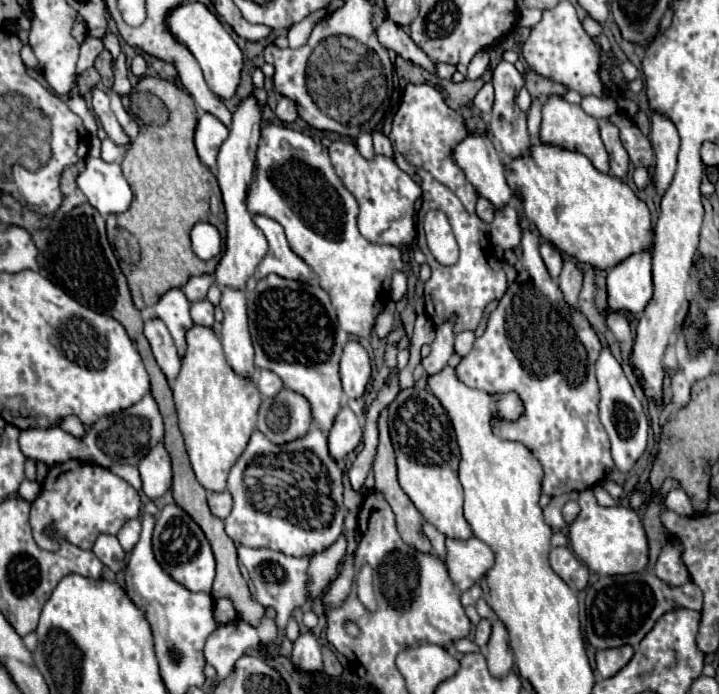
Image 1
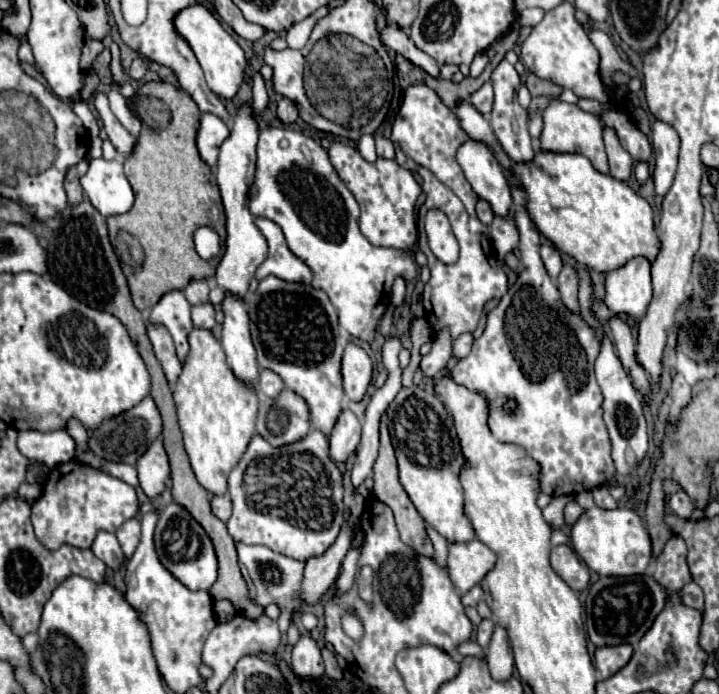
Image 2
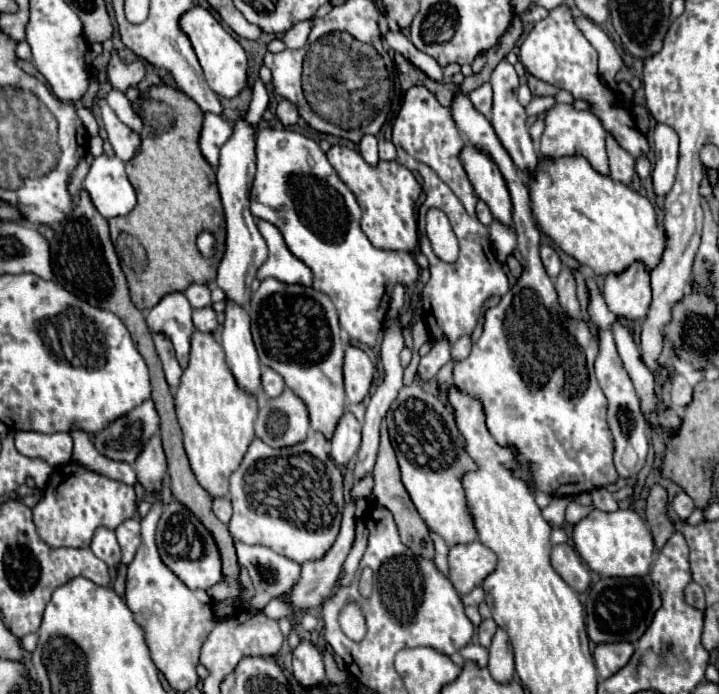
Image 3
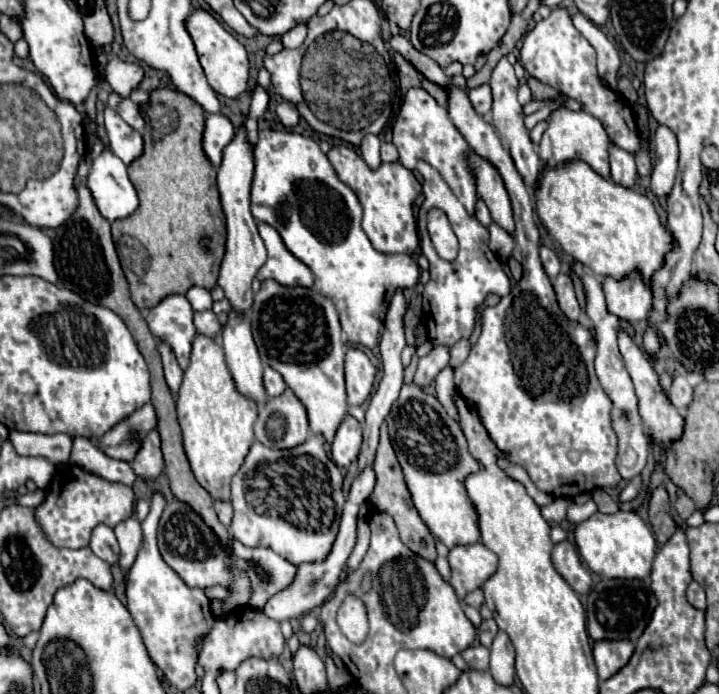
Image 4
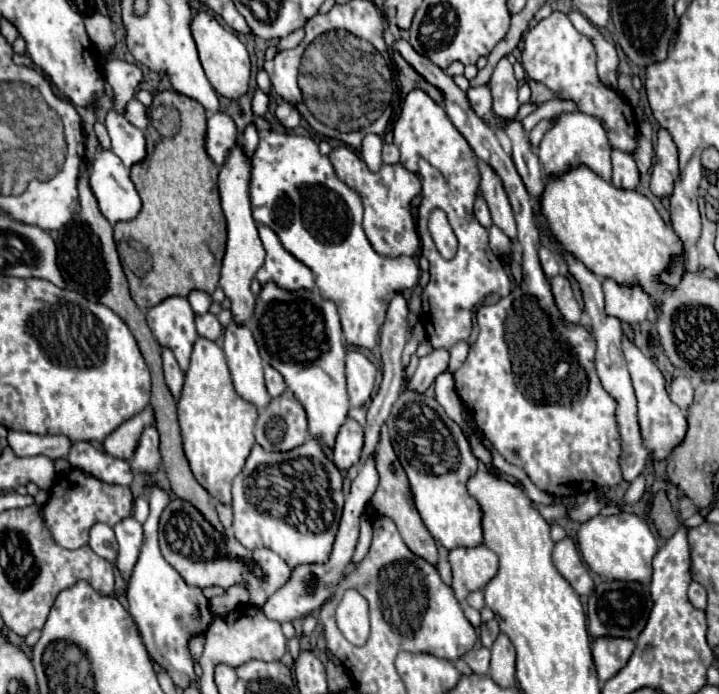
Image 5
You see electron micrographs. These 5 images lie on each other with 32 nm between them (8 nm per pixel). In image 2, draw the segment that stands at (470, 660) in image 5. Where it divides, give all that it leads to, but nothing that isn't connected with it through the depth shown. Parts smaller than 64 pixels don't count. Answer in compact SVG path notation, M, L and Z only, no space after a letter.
M470 640L462 642L462 644L458 646L458 652L460 652L462 656L484 656L482 648L480 648L476 642L470 642Z

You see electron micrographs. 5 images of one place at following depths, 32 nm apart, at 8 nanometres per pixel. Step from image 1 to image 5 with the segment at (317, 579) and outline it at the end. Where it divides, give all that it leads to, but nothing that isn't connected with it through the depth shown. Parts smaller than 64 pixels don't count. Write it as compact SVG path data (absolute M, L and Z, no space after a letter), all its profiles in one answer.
M374 456L372 460L368 460L368 464L364 464L364 468L360 468L358 476L352 482L352 490L350 496L346 498L344 504L344 512L342 512L342 520L340 520L340 530L336 534L336 542L332 548L332 554L328 558L328 562L324 564L300 564L294 568L292 578L288 580L288 584L284 584L284 588L280 588L276 594L272 594L268 598L268 602L262 606L262 612L276 622L286 622L286 620L296 620L296 618L304 618L306 614L318 610L336 590L336 584L342 580L344 570L350 566L350 558L354 554L356 542L358 542L358 524L360 524L360 514L364 510L364 506L368 504L368 500L372 498L372 494L376 492L376 484L378 484L378 474L374 468Z

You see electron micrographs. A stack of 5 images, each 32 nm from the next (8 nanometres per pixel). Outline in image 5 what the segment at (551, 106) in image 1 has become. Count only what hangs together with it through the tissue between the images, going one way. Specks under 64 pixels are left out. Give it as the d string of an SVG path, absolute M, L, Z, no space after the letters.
M562 112L552 118L552 128L544 134L538 146L538 158L544 166L544 174L560 174L568 166L586 164L604 180L610 180L612 166L610 166L610 142L606 130L602 128L600 120L588 116L584 112Z

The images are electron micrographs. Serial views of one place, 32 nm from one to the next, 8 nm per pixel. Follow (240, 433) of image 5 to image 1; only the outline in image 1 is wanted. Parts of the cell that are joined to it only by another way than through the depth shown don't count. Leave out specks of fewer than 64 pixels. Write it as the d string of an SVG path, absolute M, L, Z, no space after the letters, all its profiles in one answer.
M192 326L186 332L186 342L182 368L172 384L180 430L198 482L210 492L222 492L232 464L244 452L248 436L256 430L260 392L252 378L240 376L230 368L212 328Z

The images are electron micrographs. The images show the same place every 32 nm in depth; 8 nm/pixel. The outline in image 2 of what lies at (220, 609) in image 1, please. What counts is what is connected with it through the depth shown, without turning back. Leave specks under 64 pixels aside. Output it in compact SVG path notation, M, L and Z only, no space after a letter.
M216 600L214 602L214 612L216 612L218 622L228 622L236 616L236 610L234 610L230 600Z

